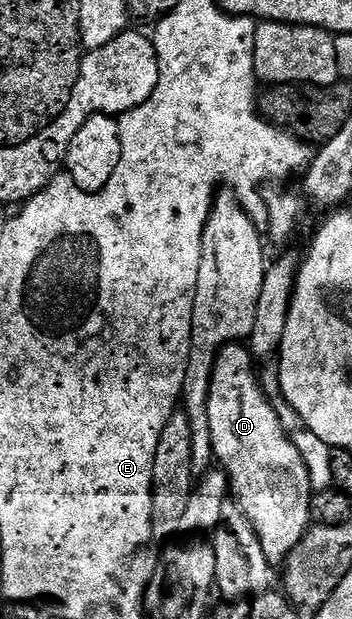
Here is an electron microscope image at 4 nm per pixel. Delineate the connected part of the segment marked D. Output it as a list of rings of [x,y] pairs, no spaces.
[[[234,344],[225,347],[217,356],[217,363],[213,366],[213,383],[209,389],[209,423],[211,424],[211,444],[213,445],[214,459],[219,463],[220,469],[224,470],[229,476],[229,489],[232,497],[235,499],[241,510],[247,516],[247,520],[251,520],[251,524],[255,528],[255,532],[259,536],[259,544],[263,544],[263,552],[267,552],[267,556],[271,560],[278,560],[277,558],[284,559],[290,550],[296,548],[299,540],[303,540],[303,536],[309,530],[313,522],[313,486],[312,478],[309,477],[308,466],[304,462],[303,456],[300,454],[299,449],[290,438],[290,433],[285,431],[283,424],[280,423],[281,414],[279,410],[269,403],[269,398],[260,390],[261,382],[257,379],[257,374],[253,371],[255,359],[249,352],[248,345]]]

